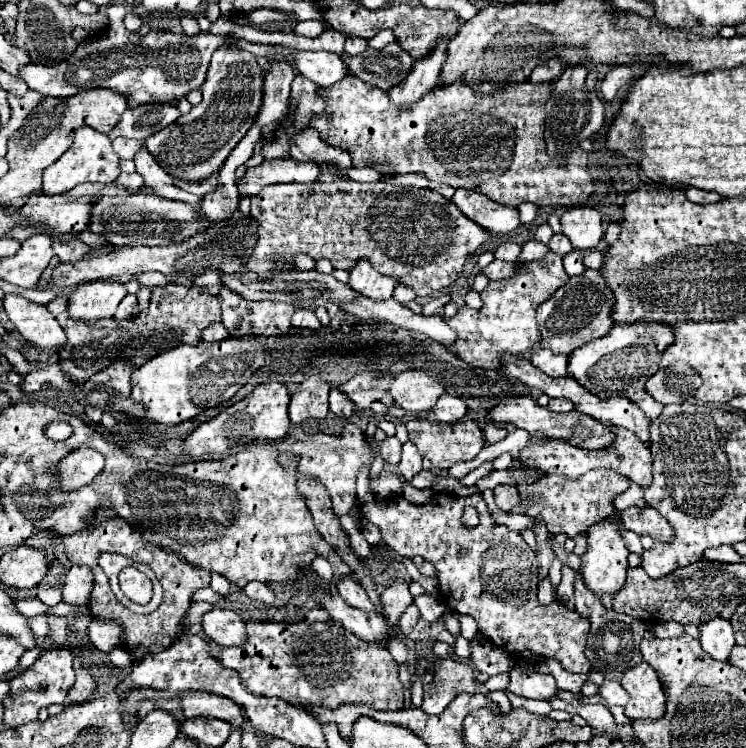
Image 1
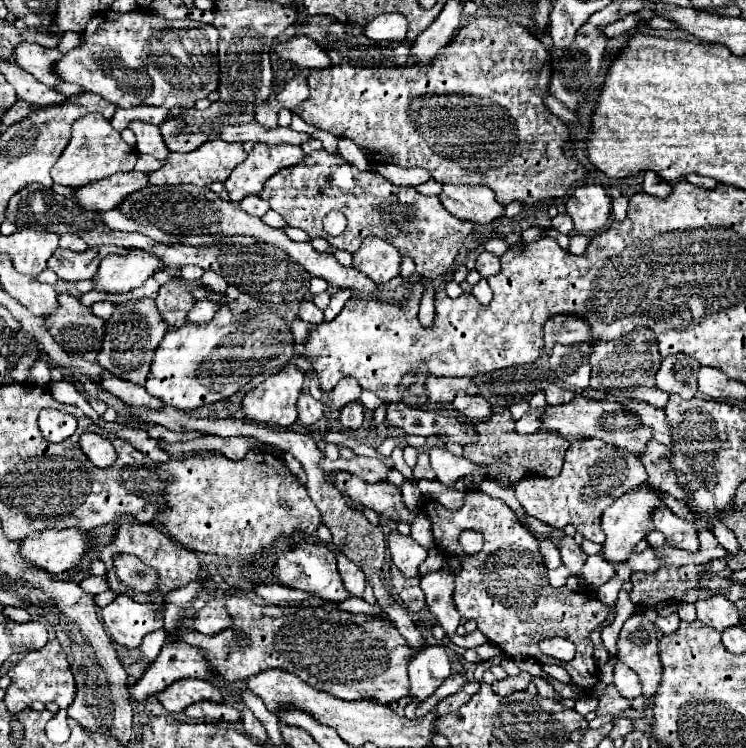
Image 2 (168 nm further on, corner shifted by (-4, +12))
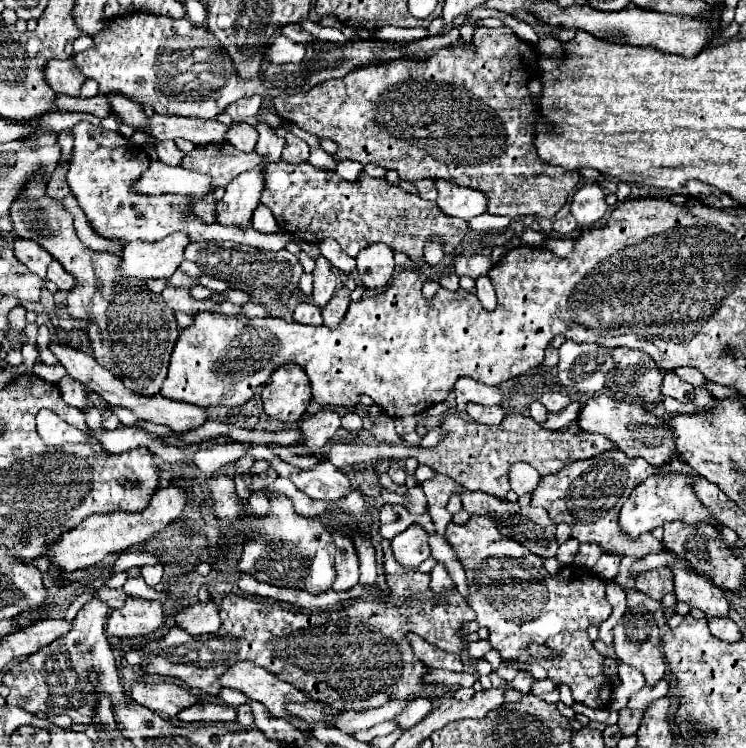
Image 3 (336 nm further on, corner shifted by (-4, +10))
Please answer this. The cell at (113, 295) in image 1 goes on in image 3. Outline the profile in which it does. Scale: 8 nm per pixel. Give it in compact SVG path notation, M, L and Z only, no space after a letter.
M186 232L170 234L158 242L136 240L124 248L120 270L130 278L170 278L184 262L188 244Z

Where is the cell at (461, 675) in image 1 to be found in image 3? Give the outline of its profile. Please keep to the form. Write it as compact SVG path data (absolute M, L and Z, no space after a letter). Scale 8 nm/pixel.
M412 700L396 718L394 718L394 722L400 726L400 728L404 728L404 730L408 730L408 728L412 728L412 726L416 726L426 714L430 714L434 708L432 706L436 706L436 704L432 704L432 702L424 702L424 700Z

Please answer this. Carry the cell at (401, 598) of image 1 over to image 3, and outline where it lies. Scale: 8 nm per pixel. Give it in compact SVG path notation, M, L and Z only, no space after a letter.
M408 526L396 538L392 538L392 550L396 560L406 568L418 568L428 556L428 532L422 526Z

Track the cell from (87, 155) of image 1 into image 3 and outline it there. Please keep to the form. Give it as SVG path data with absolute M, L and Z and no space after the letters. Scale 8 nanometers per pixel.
M78 122L74 128L74 158L68 170L68 184L72 194L76 196L80 208L86 214L90 226L102 236L114 242L122 242L122 246L134 240L156 242L166 238L168 234L184 230L192 242L200 240L232 240L238 244L256 246L262 250L282 250L288 242L294 242L290 234L260 234L254 228L236 228L236 226L220 226L206 224L198 220L192 212L192 198L188 196L142 196L132 190L132 184L148 170L150 158L144 148L132 144L132 140L122 134L110 132L102 126L92 126L90 122Z

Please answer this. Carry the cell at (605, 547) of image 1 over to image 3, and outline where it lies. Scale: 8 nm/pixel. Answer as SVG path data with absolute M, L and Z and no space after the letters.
M654 474L654 476L646 478L642 484L636 486L636 490L630 494L630 498L624 502L624 506L620 510L620 526L632 538L638 538L640 534L650 532L656 526L662 526L672 520L680 520L680 522L688 522L688 524L712 522L718 526L716 518L702 506L702 502L694 494L692 478L688 474L666 474L666 476Z

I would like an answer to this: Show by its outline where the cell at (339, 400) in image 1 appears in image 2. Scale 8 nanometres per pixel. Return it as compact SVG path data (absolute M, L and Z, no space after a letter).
M350 402L344 408L340 408L340 422L346 428L358 428L364 420L364 408L360 402Z

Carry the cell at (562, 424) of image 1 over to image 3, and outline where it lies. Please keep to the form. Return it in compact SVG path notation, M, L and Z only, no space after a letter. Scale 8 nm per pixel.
M596 396L590 402L584 404L584 410L580 412L578 418L580 430L594 432L594 434L604 434L610 438L626 456L640 456L652 466L660 468L666 462L672 462L674 458L680 458L674 446L674 432L666 426L664 418L658 418L654 412L642 408L636 402L624 402L624 400L614 400L608 396Z

